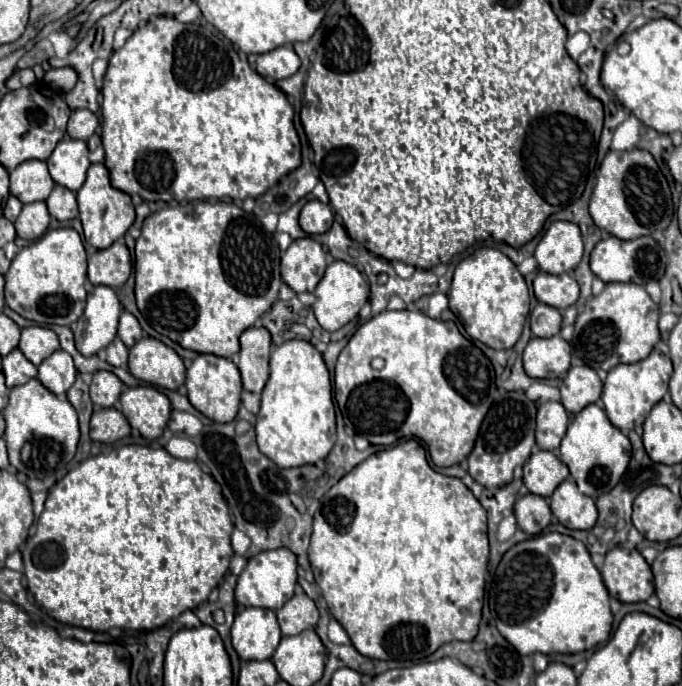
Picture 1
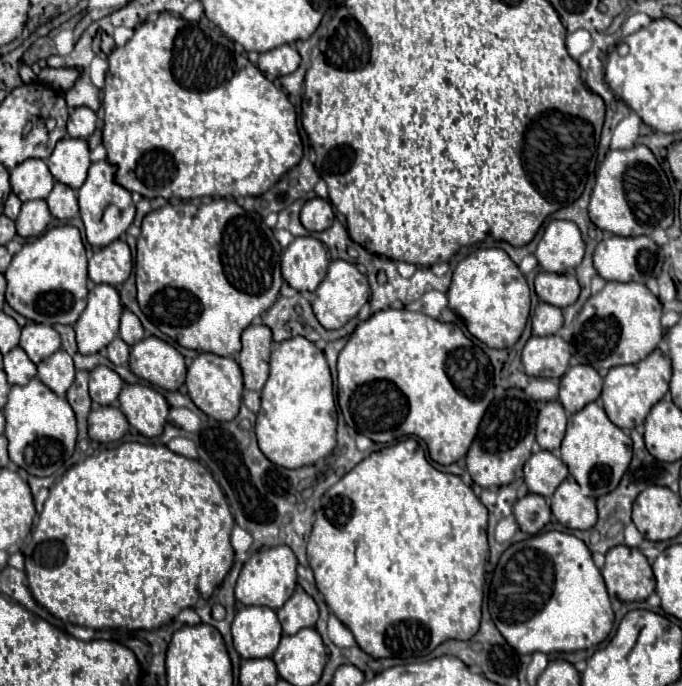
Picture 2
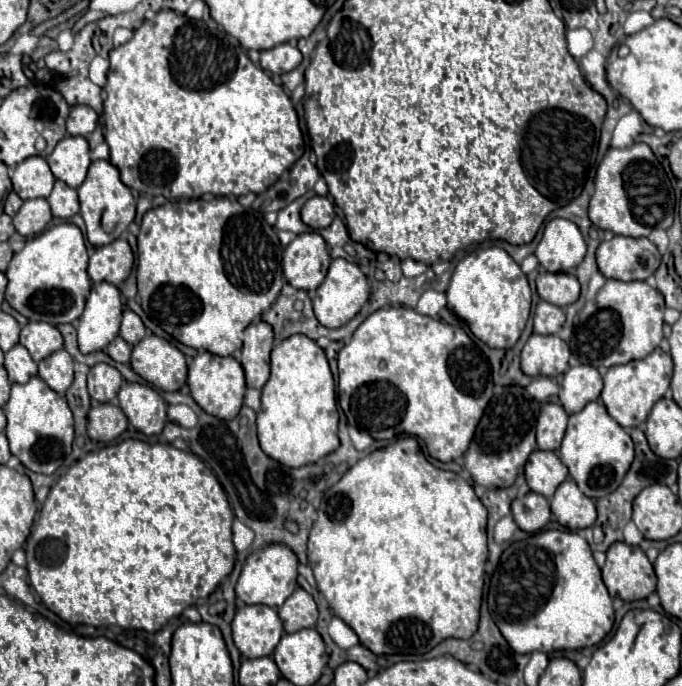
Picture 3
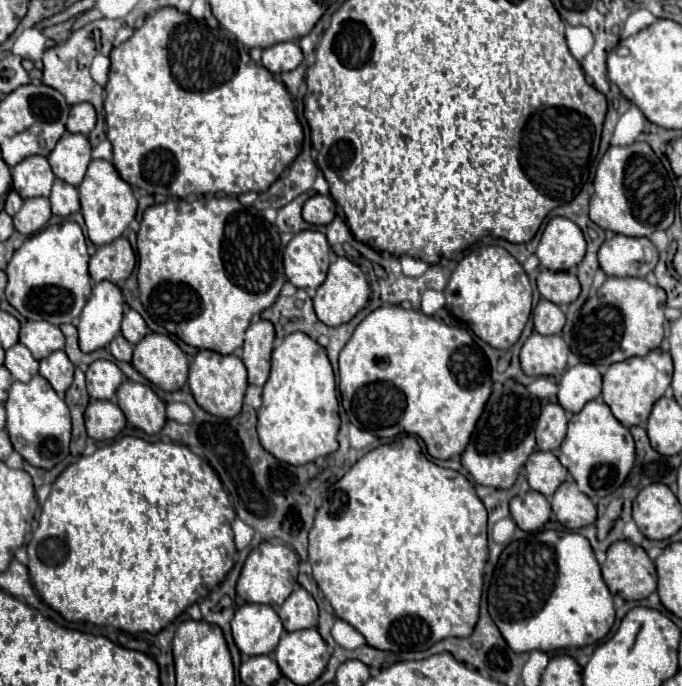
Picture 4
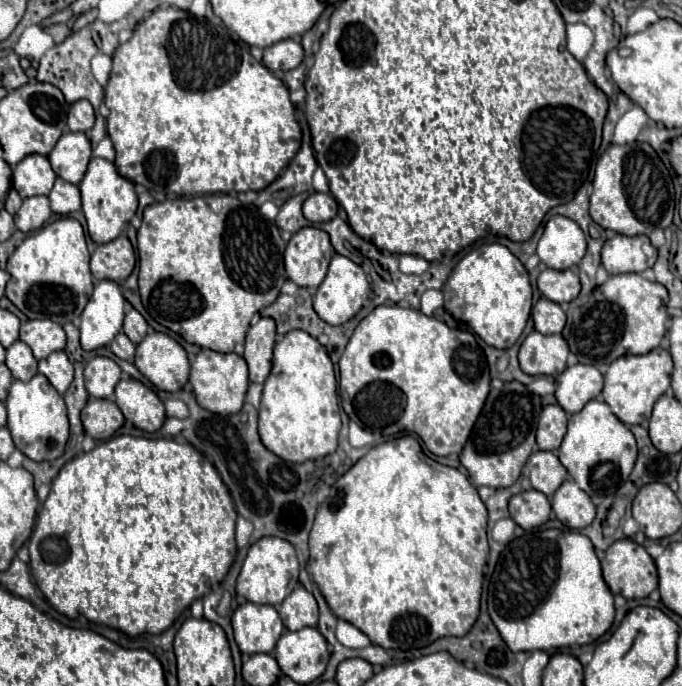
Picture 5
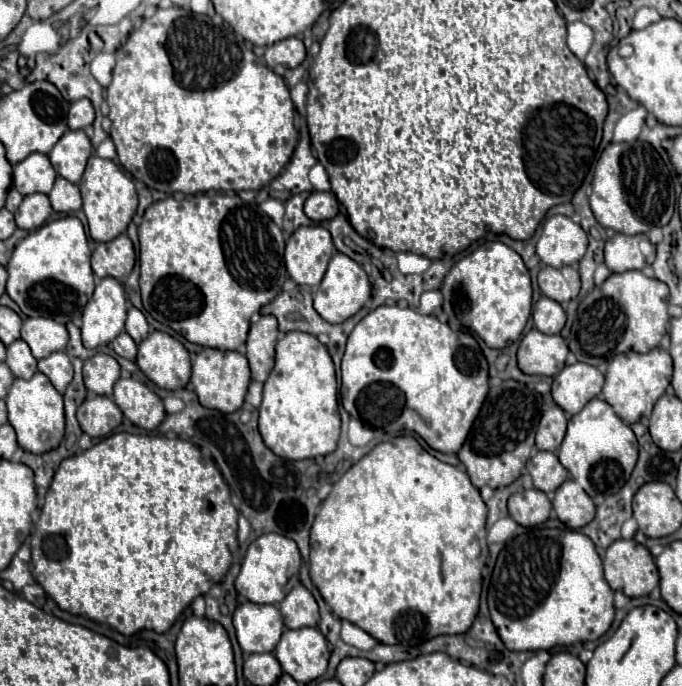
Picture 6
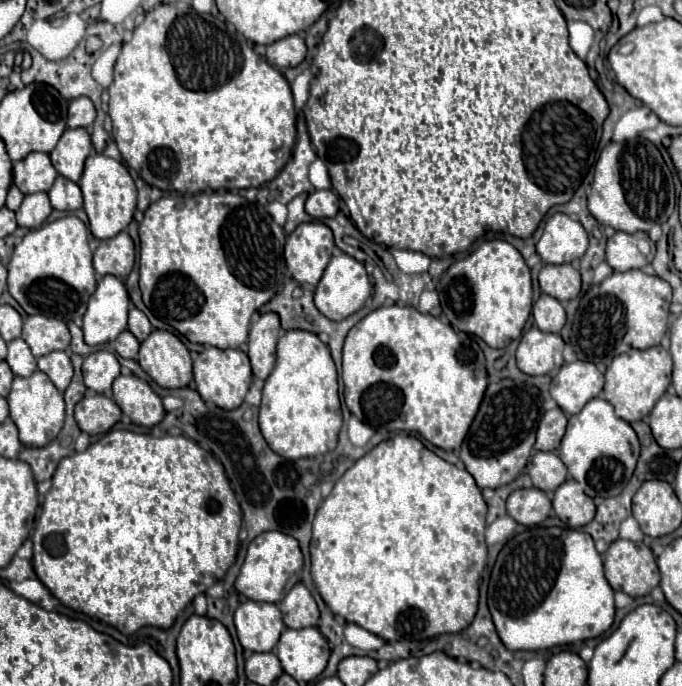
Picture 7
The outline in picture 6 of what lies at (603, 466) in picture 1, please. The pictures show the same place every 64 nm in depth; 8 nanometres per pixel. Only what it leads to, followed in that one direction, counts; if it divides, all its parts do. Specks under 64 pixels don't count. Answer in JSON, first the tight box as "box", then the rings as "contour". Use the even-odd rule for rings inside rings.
{"box":[558,398,638,496],"contour":[[[594,398],[568,420],[568,432],[558,450],[558,458],[588,496],[610,496],[618,494],[620,488],[628,482],[638,460],[638,442],[630,426],[614,414],[610,404]]]}

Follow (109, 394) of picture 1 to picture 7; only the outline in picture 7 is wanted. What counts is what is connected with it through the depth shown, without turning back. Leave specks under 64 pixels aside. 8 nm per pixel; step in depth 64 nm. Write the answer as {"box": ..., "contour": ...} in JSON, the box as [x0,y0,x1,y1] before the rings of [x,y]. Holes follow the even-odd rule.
{"box":[82,350,120,394],"contour":[[[98,350],[84,358],[82,374],[84,374],[84,384],[90,390],[98,394],[110,394],[110,386],[114,378],[120,374],[120,364],[112,352]]]}

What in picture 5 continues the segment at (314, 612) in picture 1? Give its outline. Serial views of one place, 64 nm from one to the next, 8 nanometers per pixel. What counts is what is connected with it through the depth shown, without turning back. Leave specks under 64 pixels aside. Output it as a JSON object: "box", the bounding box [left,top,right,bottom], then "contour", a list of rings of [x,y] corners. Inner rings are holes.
{"box":[278,586,318,630],"contour":[[[298,586],[278,606],[278,614],[282,616],[282,622],[288,630],[300,630],[304,626],[316,626],[318,604],[304,586]]]}

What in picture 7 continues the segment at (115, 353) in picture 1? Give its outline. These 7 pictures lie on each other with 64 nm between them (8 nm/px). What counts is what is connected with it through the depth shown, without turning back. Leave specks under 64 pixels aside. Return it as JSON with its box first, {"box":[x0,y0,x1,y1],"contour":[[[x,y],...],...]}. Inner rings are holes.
{"box":[112,330,140,358],"contour":[[[124,330],[114,342],[112,342],[112,348],[122,356],[122,358],[136,358],[138,356],[138,350],[140,350],[140,342],[134,338],[132,332]]]}

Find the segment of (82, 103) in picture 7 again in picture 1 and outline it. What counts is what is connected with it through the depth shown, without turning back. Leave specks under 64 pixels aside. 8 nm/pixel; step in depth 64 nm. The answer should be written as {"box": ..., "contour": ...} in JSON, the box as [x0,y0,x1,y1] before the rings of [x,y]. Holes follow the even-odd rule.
{"box":[68,108,98,140],"contour":[[[82,108],[82,110],[74,110],[68,122],[68,136],[70,138],[80,138],[80,140],[88,140],[98,128],[98,118],[96,114],[92,114],[90,110]]]}

